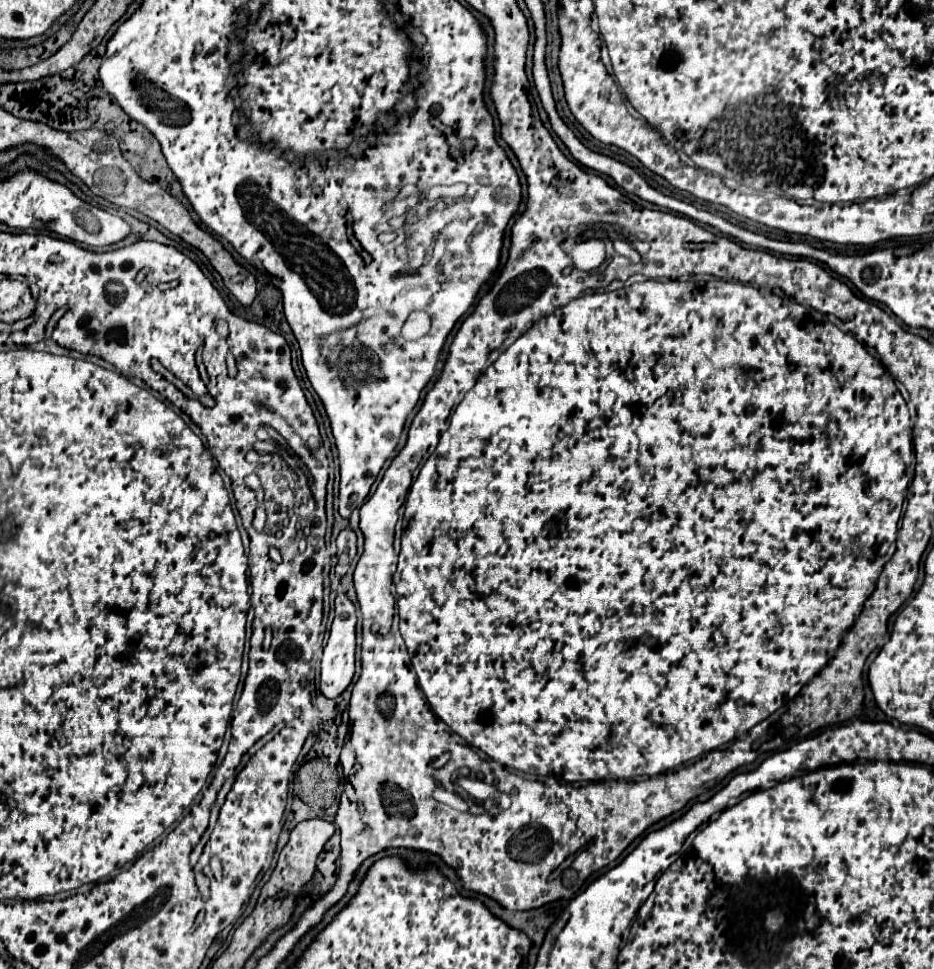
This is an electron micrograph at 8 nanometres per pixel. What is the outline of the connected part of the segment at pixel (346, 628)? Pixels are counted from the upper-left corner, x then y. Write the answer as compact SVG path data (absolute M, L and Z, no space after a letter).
M337 597L335 607L339 611L335 611L335 621L321 659L319 689L325 697L341 695L355 675L355 607L347 597Z

